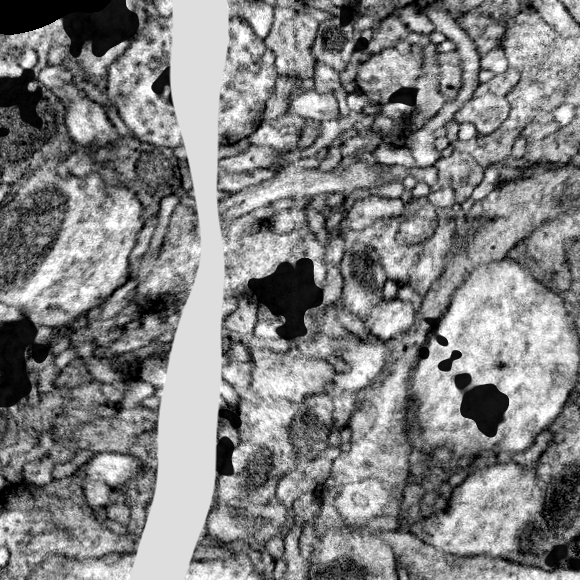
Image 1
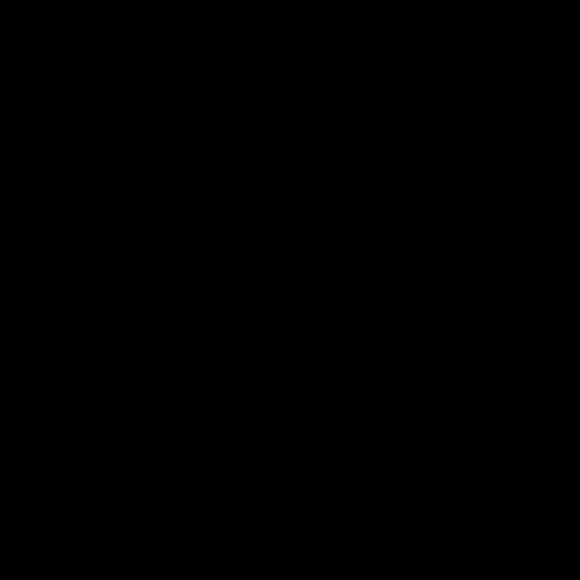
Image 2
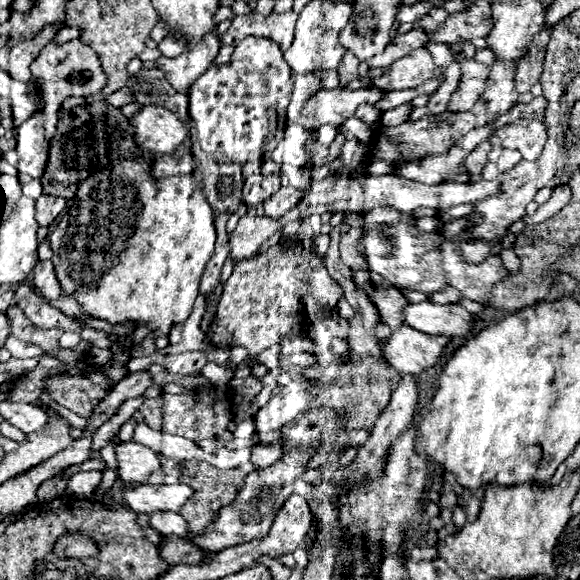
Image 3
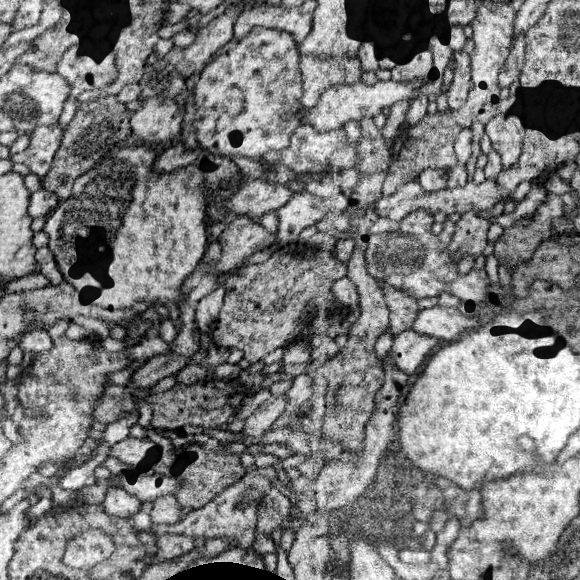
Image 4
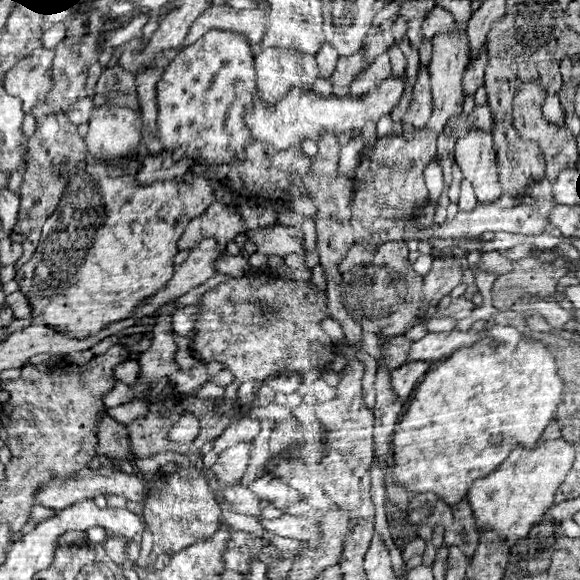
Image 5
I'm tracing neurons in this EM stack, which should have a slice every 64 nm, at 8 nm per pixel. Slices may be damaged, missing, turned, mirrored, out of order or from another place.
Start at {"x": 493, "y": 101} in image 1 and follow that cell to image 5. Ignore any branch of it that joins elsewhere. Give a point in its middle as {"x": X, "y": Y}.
{"x": 477, "y": 158}

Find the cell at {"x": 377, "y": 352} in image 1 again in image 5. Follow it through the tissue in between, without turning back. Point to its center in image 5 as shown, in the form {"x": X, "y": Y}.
{"x": 403, "y": 379}

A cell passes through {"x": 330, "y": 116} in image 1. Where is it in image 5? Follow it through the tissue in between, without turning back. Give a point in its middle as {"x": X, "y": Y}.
{"x": 295, "y": 117}

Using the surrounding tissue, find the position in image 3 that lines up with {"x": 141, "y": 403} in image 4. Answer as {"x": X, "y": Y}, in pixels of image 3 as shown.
{"x": 133, "y": 409}

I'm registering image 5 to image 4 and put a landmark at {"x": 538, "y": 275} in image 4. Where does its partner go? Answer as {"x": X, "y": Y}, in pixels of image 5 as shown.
{"x": 519, "y": 286}

